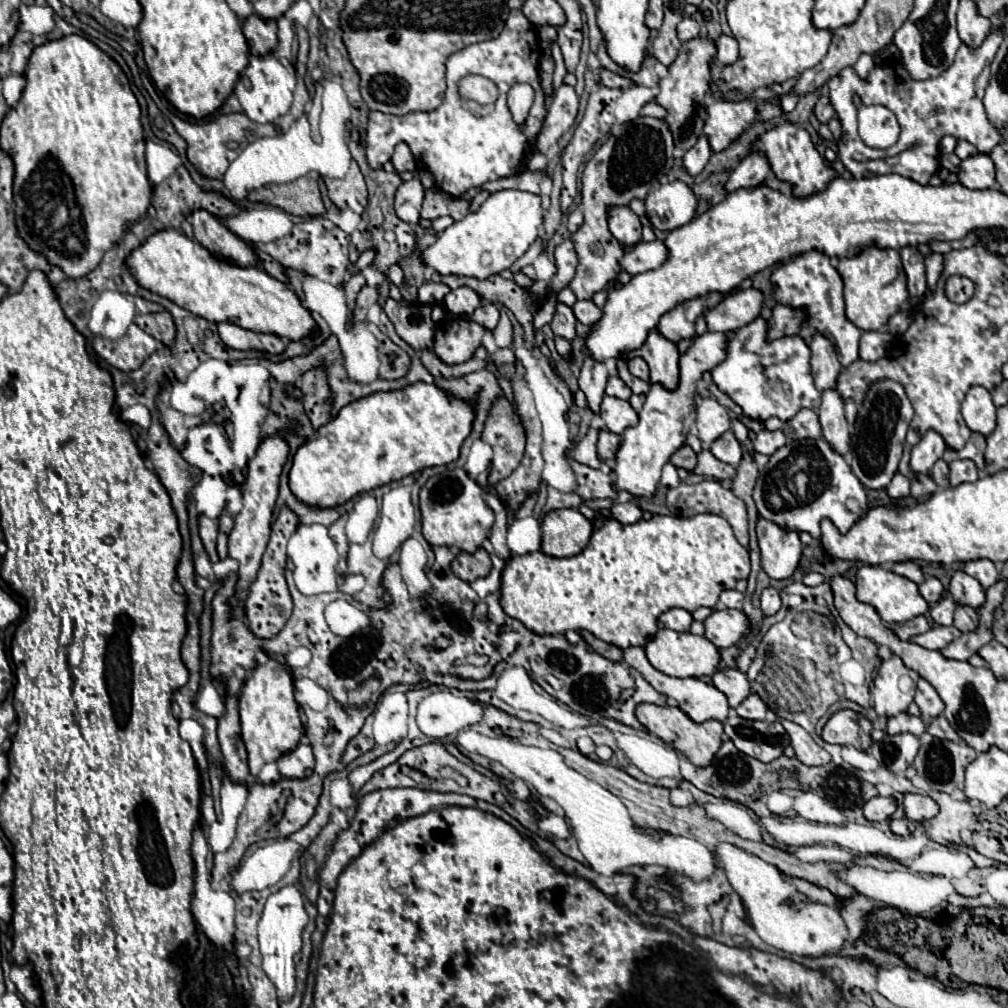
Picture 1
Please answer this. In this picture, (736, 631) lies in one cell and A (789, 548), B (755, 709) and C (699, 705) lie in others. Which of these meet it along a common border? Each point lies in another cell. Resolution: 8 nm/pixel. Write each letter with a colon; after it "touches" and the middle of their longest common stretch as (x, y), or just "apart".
A: apart
B: apart
C: apart

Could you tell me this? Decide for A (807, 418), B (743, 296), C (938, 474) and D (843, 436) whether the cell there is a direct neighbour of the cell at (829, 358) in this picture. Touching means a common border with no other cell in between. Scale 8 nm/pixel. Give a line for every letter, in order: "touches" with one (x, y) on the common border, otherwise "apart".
A: apart
B: apart
C: apart
D: touches (828, 389)

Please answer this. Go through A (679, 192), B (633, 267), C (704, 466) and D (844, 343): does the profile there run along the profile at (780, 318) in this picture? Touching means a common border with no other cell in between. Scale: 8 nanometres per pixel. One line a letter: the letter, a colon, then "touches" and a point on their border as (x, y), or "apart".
A: apart
B: apart
C: apart
D: touches (796, 310)

